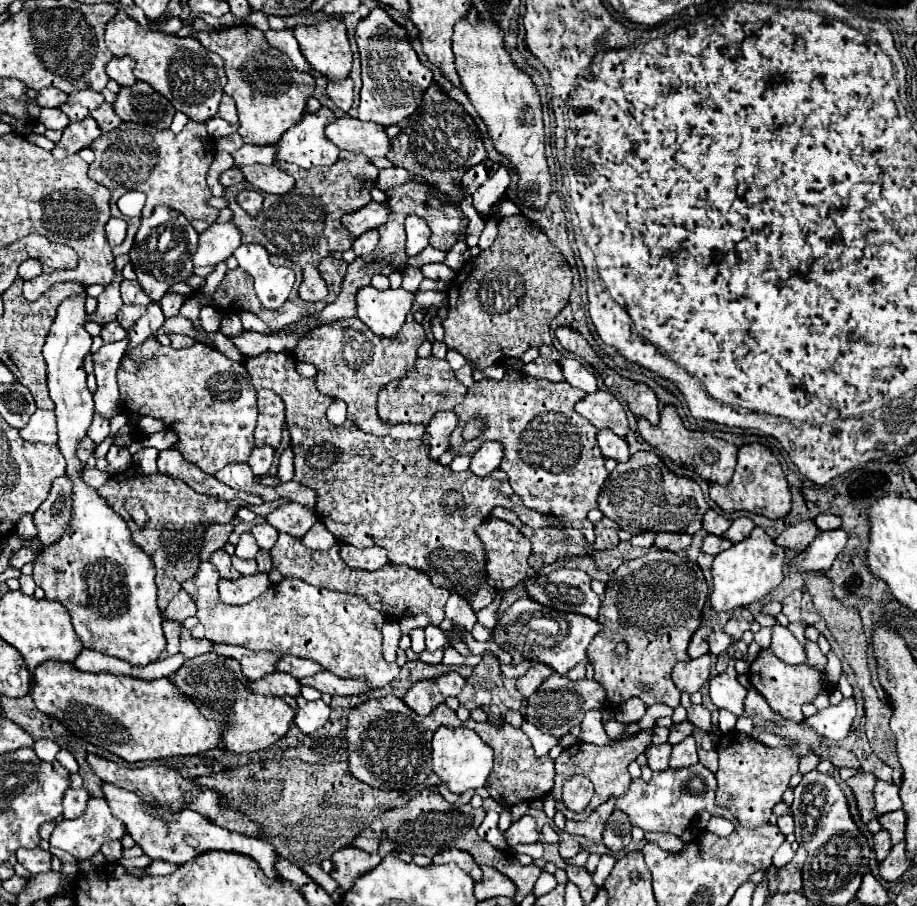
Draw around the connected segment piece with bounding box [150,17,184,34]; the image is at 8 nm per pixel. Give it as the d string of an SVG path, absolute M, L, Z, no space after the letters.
M174 17L165 23L151 25L150 30L154 32L165 32L170 34L180 30L183 27L183 21L184 20L180 19L179 17Z

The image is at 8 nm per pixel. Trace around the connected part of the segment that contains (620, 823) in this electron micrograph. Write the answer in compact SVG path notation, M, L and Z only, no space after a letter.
M615 809L605 825L605 831L603 831L603 843L611 853L623 851L629 845L629 831L627 829L631 831L631 823L629 823L627 815L623 811Z

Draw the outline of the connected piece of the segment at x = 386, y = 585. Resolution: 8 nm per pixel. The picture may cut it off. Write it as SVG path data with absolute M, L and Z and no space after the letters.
M279 533L279 539L269 553L271 553L273 567L283 577L297 577L309 585L365 597L367 603L373 609L381 611L387 619L401 619L401 617L411 617L411 615L419 615L419 613L427 613L431 617L433 625L439 625L445 619L443 607L449 597L449 591L433 585L429 581L427 573L423 573L419 569L411 569L407 565L393 565L393 563L387 563L385 567L381 567L377 571L351 569L343 563L337 545L327 551L313 551L313 549L307 549L299 539L295 539L287 533Z

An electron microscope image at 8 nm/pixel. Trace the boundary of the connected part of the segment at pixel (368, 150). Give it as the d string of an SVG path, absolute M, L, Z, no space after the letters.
M339 117L325 129L327 137L345 151L361 151L367 157L385 157L391 149L389 137L381 125L363 123L355 117Z

